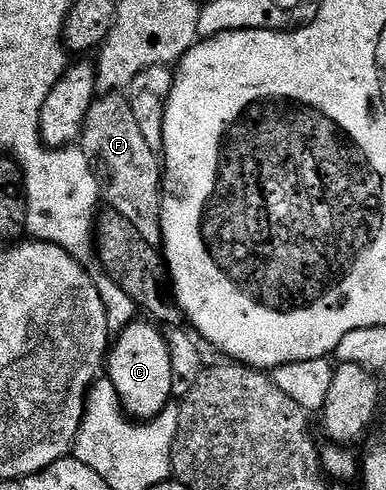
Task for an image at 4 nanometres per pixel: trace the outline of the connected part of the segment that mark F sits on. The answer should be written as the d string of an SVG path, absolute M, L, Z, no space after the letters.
M109 91L98 96L87 111L85 129L79 138L79 147L87 155L98 181L101 182L101 195L108 208L119 211L133 226L139 230L139 235L147 239L147 243L155 246L161 244L161 174L163 161L158 150L147 147L147 139L137 124L135 115L131 115L129 98L124 92Z

